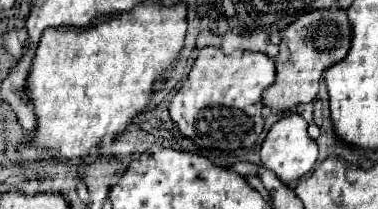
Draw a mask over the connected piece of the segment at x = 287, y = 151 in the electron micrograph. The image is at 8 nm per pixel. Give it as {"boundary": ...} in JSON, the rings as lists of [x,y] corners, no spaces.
{"boundary":[[[299,113],[285,115],[267,133],[261,145],[261,163],[273,171],[283,183],[291,183],[309,173],[317,163],[317,143],[307,135],[307,121]]]}

